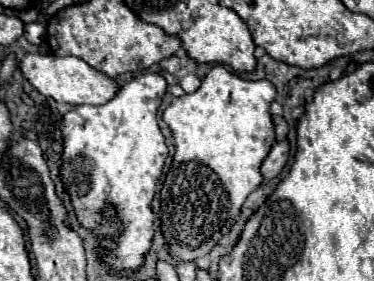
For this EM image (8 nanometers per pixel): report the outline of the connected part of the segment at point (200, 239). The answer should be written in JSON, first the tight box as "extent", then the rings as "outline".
{"extent":[160,66,276,262],"outline":[[[214,66],[196,92],[174,98],[164,110],[162,120],[172,130],[176,154],[160,190],[160,230],[174,260],[196,262],[198,258],[210,254],[210,250],[222,240],[222,228],[228,224],[228,220],[240,214],[246,198],[262,184],[260,164],[276,140],[270,114],[270,102],[274,98],[276,90],[270,82],[242,80],[224,66]]]}

